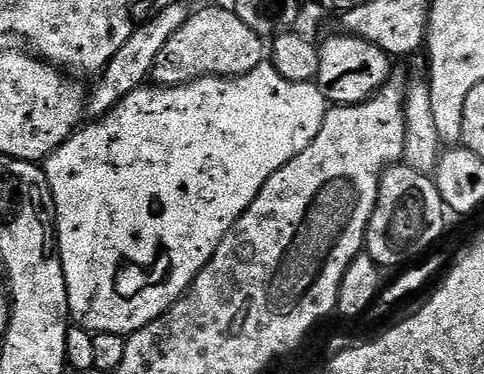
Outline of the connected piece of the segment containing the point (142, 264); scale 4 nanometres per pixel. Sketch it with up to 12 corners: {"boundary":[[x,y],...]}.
{"boundary":[[272,64],[146,84],[44,159],[69,316],[175,305],[319,132]]}

